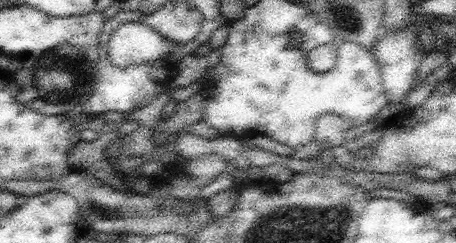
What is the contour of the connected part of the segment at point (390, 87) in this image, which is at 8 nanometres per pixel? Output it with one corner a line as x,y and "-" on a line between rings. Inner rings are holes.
409,24
405,30
384,32
384,36
372,48
380,66
382,82
389,103
403,103
403,100
407,99
407,94
413,89
413,82
418,78
415,73
419,70
423,50
417,48
417,35
416,24

